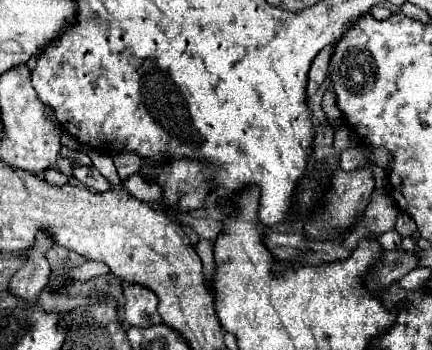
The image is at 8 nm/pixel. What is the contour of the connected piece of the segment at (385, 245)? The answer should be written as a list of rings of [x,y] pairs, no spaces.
[[[390,231],[390,233],[384,233],[384,235],[376,237],[376,241],[378,241],[382,251],[398,251],[402,237],[396,231]]]

